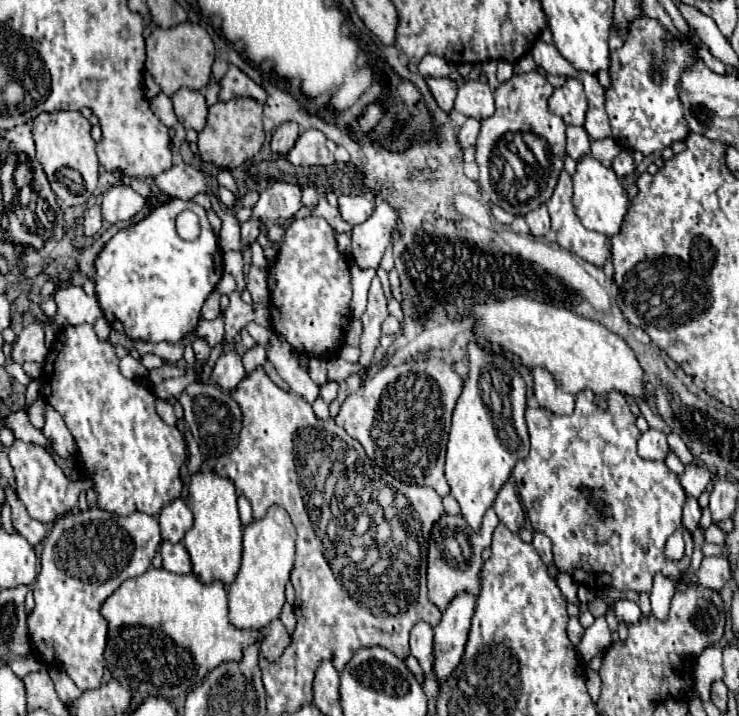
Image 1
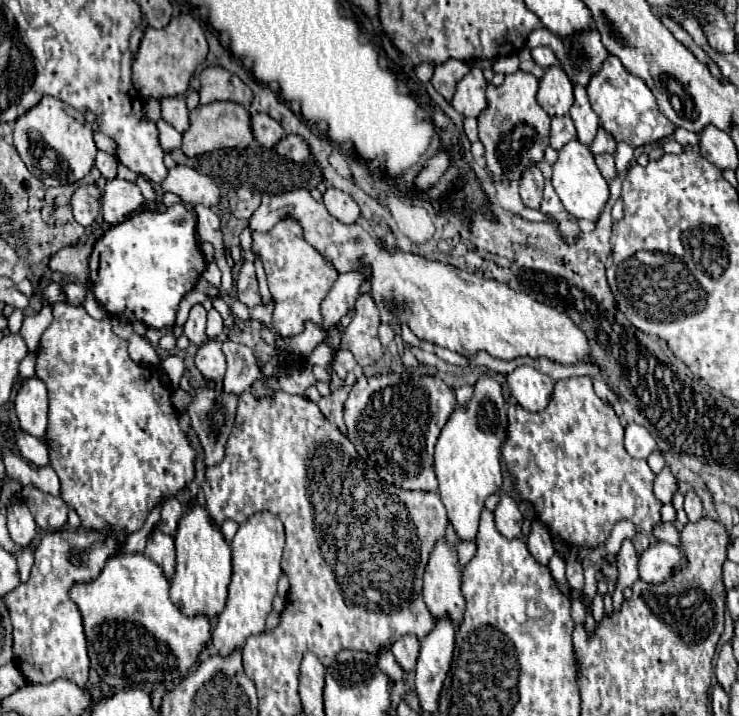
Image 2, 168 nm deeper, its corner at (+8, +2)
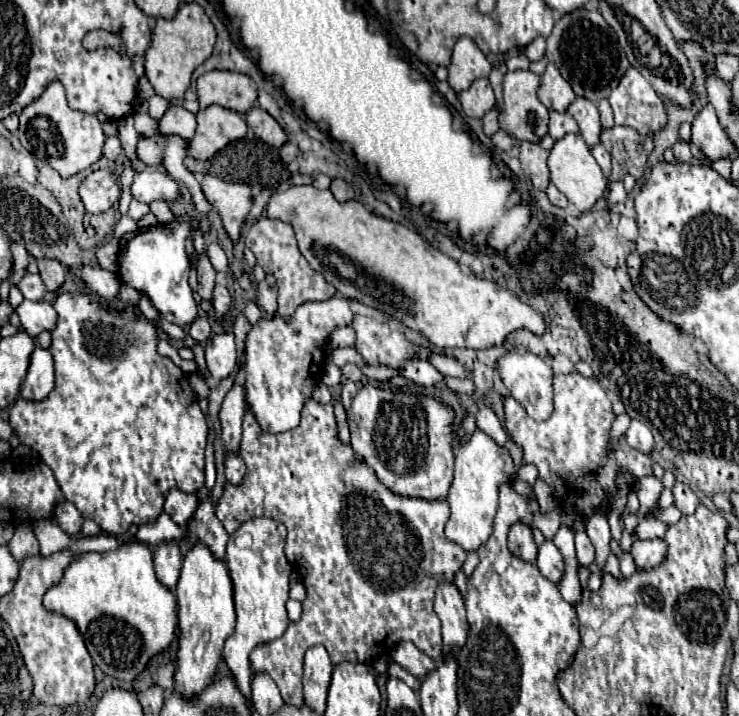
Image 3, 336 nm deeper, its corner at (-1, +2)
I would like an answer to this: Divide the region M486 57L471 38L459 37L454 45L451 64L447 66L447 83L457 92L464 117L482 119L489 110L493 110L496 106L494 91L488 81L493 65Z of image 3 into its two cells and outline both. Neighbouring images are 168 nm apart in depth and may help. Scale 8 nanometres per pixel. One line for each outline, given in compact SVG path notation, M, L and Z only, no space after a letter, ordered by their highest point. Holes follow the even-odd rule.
M459 37L456 41L451 57L451 64L447 66L448 76L447 83L457 93L467 90L472 82L478 78L489 78L493 65L487 60L487 56L478 48L478 45L468 37Z
M478 78L467 90L457 93L464 117L482 119L496 106L494 91L489 78Z

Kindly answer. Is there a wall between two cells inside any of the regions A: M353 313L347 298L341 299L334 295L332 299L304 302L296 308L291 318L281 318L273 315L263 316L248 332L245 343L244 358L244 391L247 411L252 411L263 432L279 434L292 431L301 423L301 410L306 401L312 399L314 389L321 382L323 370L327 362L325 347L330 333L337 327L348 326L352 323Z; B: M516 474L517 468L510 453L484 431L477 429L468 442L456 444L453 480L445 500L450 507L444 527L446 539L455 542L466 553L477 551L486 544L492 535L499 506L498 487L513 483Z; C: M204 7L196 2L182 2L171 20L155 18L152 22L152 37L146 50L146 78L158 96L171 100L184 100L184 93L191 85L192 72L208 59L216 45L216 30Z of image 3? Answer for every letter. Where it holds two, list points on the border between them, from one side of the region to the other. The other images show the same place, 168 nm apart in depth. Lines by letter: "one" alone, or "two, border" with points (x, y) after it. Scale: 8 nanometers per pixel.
A: one
B: one
C: one

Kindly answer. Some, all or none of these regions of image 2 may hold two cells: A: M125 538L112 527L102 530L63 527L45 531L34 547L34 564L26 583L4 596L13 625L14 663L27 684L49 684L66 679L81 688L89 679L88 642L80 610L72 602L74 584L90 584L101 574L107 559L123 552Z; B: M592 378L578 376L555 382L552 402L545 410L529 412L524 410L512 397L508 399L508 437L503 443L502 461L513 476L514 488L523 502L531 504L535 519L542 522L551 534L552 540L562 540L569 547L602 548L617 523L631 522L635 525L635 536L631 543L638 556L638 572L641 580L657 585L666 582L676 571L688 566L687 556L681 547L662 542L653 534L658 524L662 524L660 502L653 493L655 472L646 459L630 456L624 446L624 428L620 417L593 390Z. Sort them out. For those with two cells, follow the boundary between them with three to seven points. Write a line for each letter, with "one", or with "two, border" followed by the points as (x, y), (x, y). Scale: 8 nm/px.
A: one
B: two, border (659, 540), (649, 545), (639, 557)

